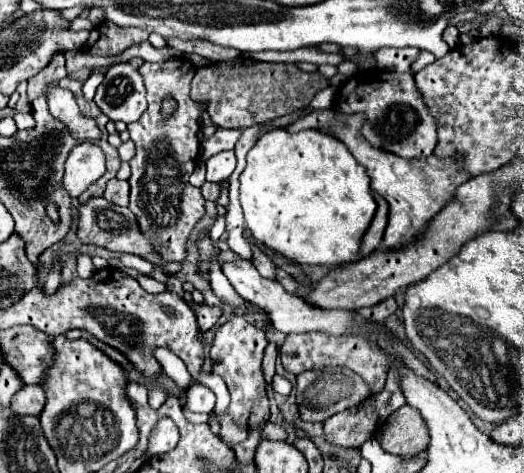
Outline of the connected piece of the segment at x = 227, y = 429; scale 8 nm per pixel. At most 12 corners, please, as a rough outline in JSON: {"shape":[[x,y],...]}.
{"shape":[[230,418],[220,422],[220,438],[226,446],[244,442],[248,430],[238,430]]}

